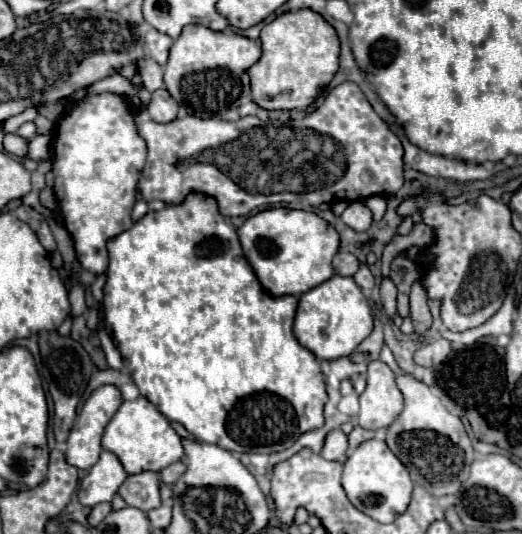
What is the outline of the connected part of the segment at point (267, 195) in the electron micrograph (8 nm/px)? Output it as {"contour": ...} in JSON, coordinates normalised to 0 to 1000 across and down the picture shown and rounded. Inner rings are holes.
{"contour":[[[678,154],[644,161],[613,202],[579,225],[521,228],[502,236],[467,236],[471,228],[383,225],[375,217],[337,221],[322,232],[264,228],[268,255],[284,270],[284,296],[268,333],[268,360],[280,378],[310,375],[318,382],[349,382],[364,360],[414,371],[425,404],[471,404],[506,382],[590,378],[613,386],[648,375],[701,375],[732,363],[747,367],[774,345],[774,277],[739,228],[713,206],[693,169]]]}

